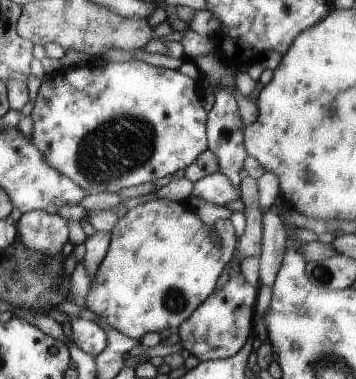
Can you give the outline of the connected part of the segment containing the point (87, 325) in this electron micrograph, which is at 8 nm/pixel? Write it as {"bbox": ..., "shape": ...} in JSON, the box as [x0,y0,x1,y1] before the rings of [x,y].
{"bbox":[68,318,108,357],"shape":[[[84,318],[73,319],[68,333],[79,349],[93,357],[98,357],[108,344],[106,332],[96,322]]]}

